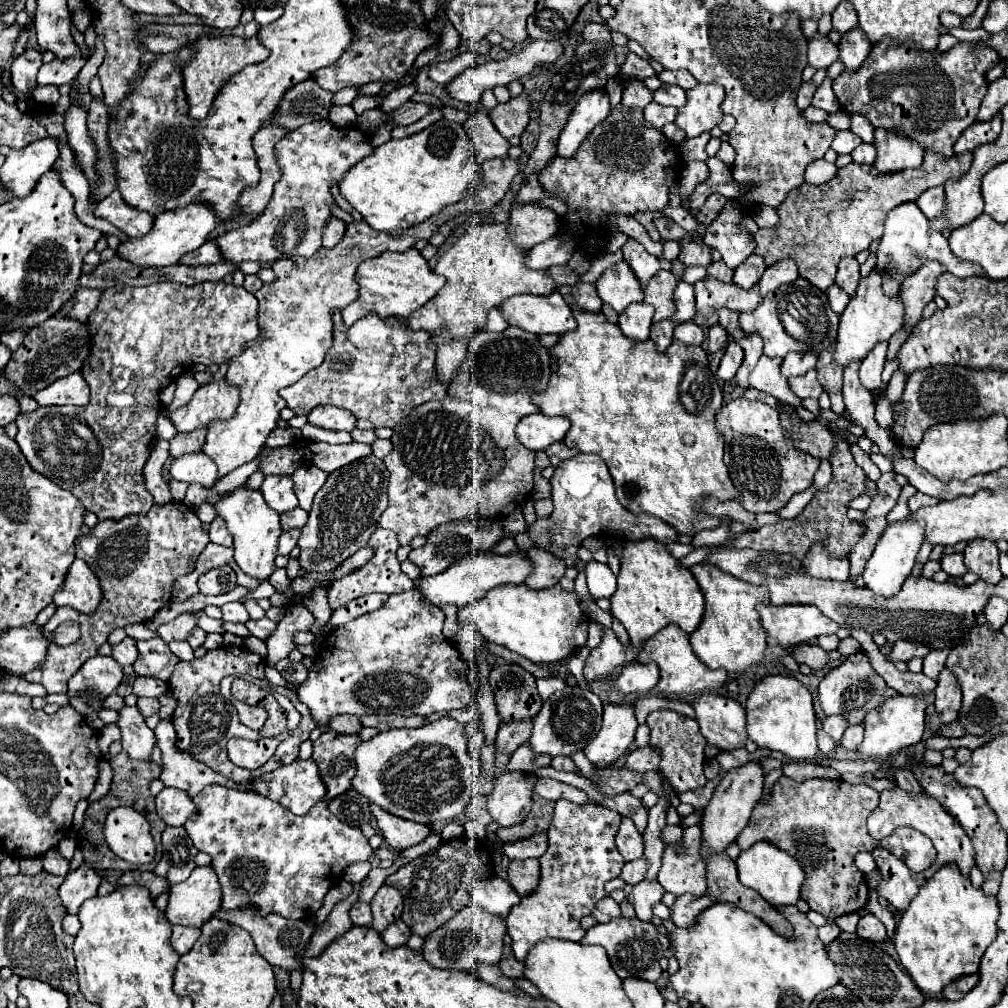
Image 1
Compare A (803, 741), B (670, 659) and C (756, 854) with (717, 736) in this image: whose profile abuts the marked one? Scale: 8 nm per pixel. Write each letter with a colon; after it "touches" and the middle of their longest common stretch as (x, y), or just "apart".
A: touches (745, 722)
B: touches (703, 692)
C: apart

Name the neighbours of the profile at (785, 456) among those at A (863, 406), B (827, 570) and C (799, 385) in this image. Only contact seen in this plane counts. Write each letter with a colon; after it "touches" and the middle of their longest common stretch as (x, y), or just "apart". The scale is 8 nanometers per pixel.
A: apart
B: apart
C: apart

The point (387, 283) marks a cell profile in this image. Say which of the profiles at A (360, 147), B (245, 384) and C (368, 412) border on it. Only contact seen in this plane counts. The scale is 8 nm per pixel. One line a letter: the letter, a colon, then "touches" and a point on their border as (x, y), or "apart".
A: apart
B: touches (367, 260)
C: touches (365, 316)

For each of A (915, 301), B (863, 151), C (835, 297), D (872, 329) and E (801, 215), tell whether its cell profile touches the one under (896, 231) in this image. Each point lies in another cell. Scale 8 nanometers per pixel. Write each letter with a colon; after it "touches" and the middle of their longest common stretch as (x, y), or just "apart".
A: touches (920, 267)
B: apart
C: apart
D: touches (885, 292)
E: touches (889, 212)

